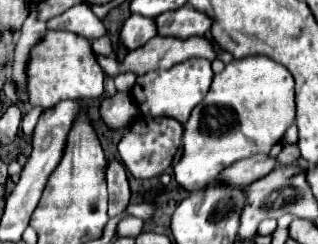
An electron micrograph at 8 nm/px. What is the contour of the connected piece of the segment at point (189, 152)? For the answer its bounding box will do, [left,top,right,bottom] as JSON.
[174,56,294,192]

